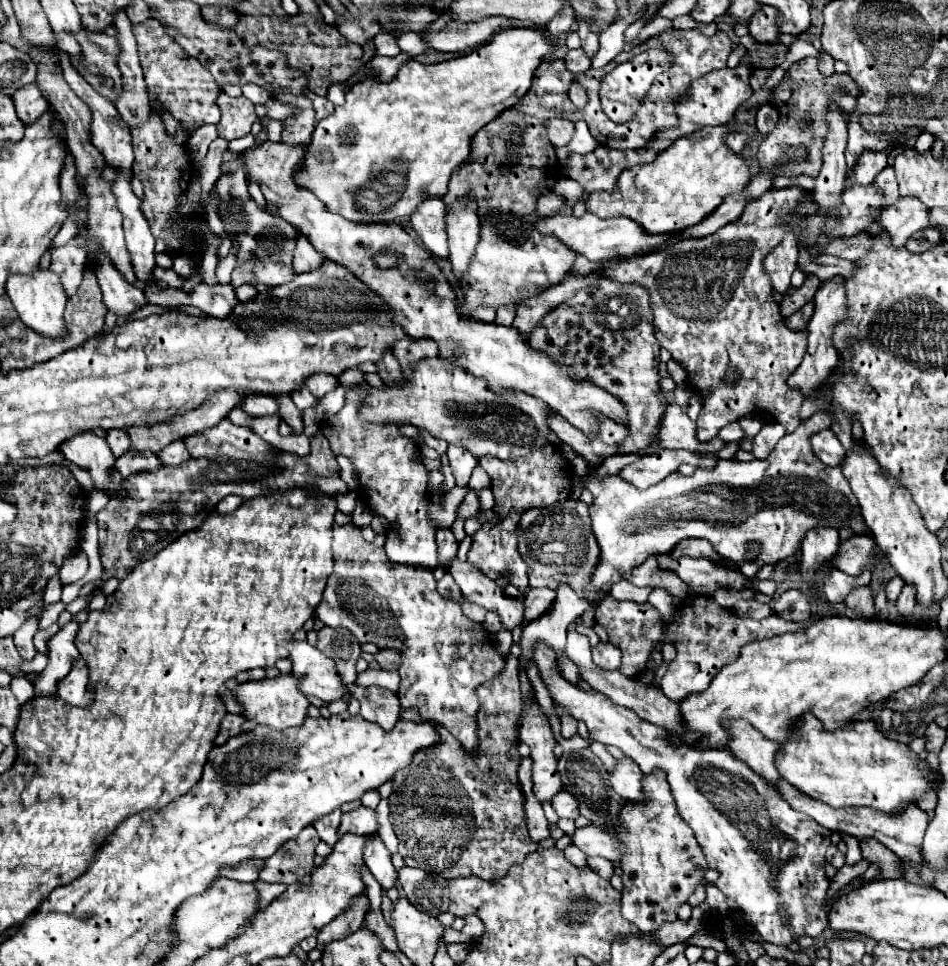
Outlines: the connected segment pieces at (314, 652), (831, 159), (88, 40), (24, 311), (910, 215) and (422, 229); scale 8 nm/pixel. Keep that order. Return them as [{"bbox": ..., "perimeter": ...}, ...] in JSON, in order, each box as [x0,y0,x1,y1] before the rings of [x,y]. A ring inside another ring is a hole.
[{"bbox":[286,641,348,701],"perimeter":[[[306,641],[286,643],[288,659],[292,663],[292,675],[300,677],[300,689],[308,697],[318,697],[322,701],[334,701],[348,697],[344,683],[340,681],[334,661],[326,657],[316,647]]]},{"bbox":[814,103,846,213],"perimeter":[[[828,103],[828,135],[824,137],[824,165],[820,175],[816,177],[814,185],[814,199],[820,205],[820,211],[836,213],[840,205],[840,195],[844,191],[844,179],[846,179],[846,159],[844,159],[844,149],[846,149],[846,115],[844,109],[838,103]]]},{"bbox":[74,27,122,101],"perimeter":[[[82,27],[82,31],[78,31],[78,43],[82,47],[82,63],[74,63],[74,69],[78,69],[80,75],[96,91],[100,91],[106,99],[114,101],[114,97],[118,97],[118,93],[122,91],[122,87],[120,87],[122,75],[120,75],[120,69],[116,65],[116,59],[118,59],[116,39],[108,37],[106,33],[90,35],[90,31],[86,31],[86,27]],[[94,73],[106,75],[116,85],[114,87],[100,87],[98,85],[100,77]]]},{"bbox":[6,269,68,337],"perimeter":[[[38,269],[34,271],[34,275],[10,275],[8,283],[6,283],[6,293],[10,297],[10,301],[14,303],[18,317],[34,331],[48,335],[48,337],[60,337],[66,333],[64,329],[64,307],[68,301],[68,295],[62,291],[62,283],[58,279],[58,275],[54,275],[52,271],[44,271]]]},{"bbox":[878,197,928,247],"perimeter":[[[902,197],[896,203],[886,205],[886,211],[882,211],[882,219],[878,219],[878,223],[896,247],[906,245],[912,233],[928,227],[928,209],[918,199]]]},{"bbox":[410,197,448,259],"perimeter":[[[426,197],[410,217],[412,229],[420,235],[424,247],[438,259],[448,259],[446,211],[438,197]]]}]

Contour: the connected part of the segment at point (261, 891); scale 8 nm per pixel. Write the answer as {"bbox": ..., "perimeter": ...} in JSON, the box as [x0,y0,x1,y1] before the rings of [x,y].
{"bbox":[254,881,286,909],"perimeter":[[[254,881],[254,885],[258,887],[258,895],[260,895],[260,899],[258,899],[258,907],[260,909],[266,909],[282,891],[286,891],[286,885],[282,885],[282,883],[264,883],[264,881]]]}

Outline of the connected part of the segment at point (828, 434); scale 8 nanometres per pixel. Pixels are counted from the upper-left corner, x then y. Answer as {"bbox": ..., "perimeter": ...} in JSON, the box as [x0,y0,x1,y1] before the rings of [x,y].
{"bbox":[812,429,846,467],"perimeter":[[[824,429],[824,431],[818,431],[816,435],[812,435],[812,449],[814,449],[816,457],[830,467],[840,466],[846,455],[844,447],[840,445],[840,441],[832,433],[832,429]]]}

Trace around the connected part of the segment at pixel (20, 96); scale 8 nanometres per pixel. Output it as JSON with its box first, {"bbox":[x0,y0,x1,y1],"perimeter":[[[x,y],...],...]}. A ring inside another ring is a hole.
{"bbox":[12,83,48,125],"perimeter":[[[30,83],[30,87],[20,87],[18,91],[14,91],[12,99],[16,105],[18,119],[22,119],[22,123],[26,125],[34,123],[42,113],[48,111],[48,103],[34,83]]]}

